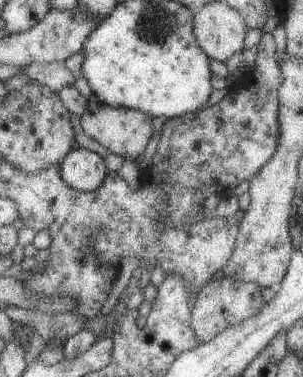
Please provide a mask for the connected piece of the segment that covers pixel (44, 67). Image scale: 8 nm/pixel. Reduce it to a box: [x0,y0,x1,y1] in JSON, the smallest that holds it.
[18,62,77,93]

